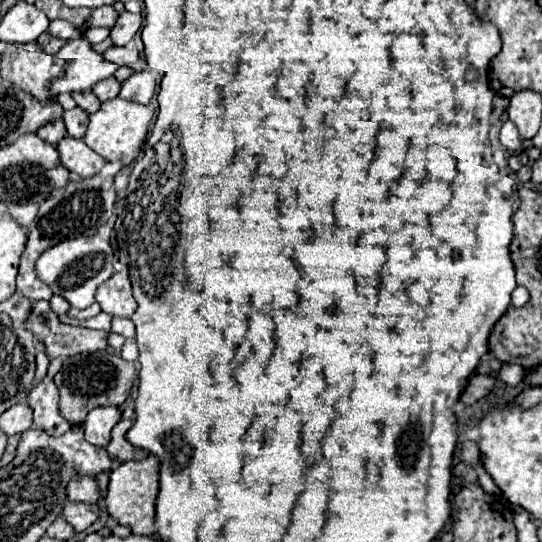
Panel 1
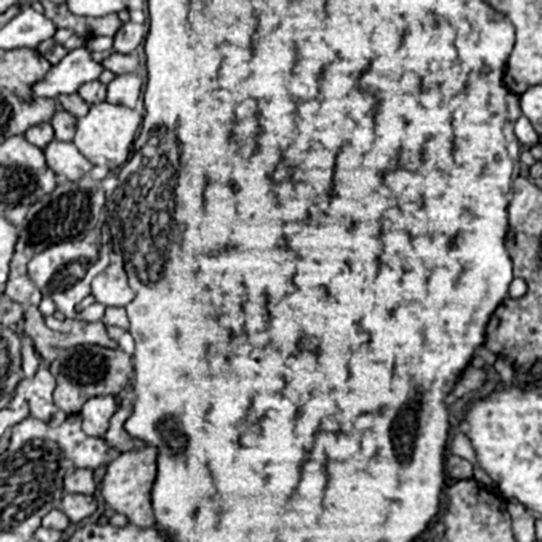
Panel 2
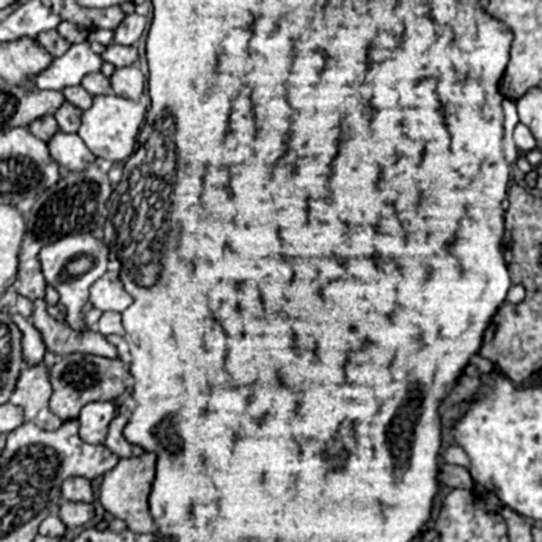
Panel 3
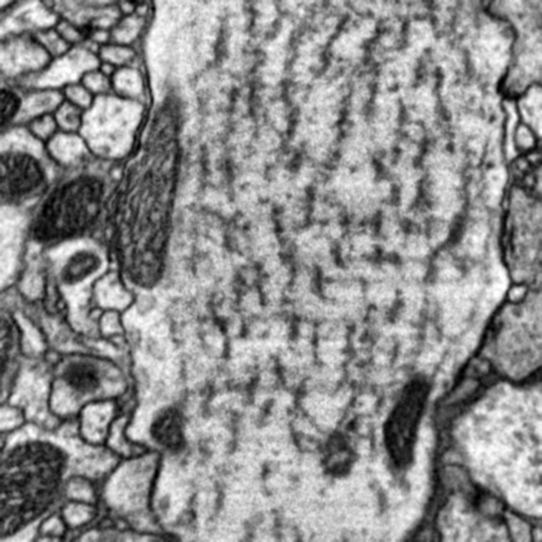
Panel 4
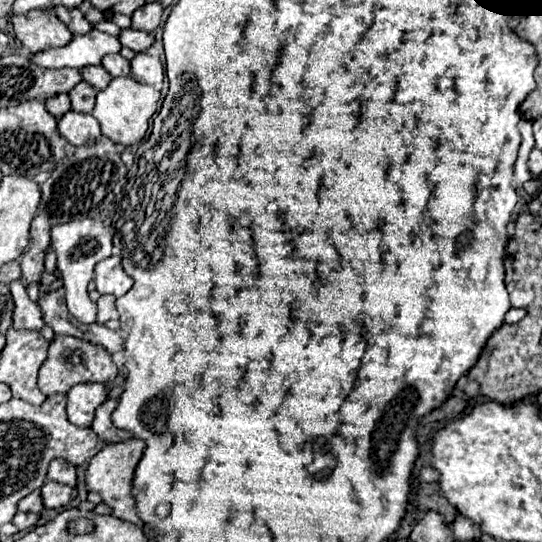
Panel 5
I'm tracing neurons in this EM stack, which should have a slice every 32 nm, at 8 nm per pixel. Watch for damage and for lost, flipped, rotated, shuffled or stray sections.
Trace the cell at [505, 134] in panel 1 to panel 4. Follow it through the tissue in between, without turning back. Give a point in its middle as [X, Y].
[526, 140]

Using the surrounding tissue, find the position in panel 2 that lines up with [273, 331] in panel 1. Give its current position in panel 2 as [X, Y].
[268, 322]

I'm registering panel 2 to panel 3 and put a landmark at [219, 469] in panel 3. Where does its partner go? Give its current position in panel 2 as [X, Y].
[223, 462]

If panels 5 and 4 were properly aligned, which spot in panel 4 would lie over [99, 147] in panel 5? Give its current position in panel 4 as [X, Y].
[88, 164]

